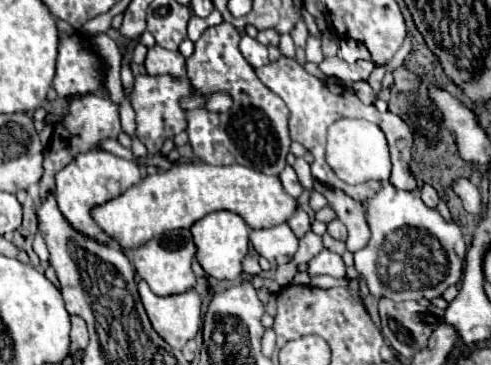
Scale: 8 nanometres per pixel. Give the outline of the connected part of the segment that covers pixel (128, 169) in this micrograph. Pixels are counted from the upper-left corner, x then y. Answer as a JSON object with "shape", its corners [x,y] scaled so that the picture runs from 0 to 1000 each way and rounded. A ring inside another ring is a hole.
{"shape":[[[179,414],[179,419],[163,419],[143,452],[134,452],[118,479],[114,479],[114,551],[118,551],[118,573],[130,589],[130,600],[143,611],[147,627],[155,627],[159,638],[224,671],[228,649],[216,644],[196,605],[187,600],[183,578],[200,562],[212,562],[224,545],[236,545],[240,534],[248,534],[257,518],[273,512],[285,501],[285,468],[281,452],[273,441],[257,441],[244,436],[220,414]]]}

